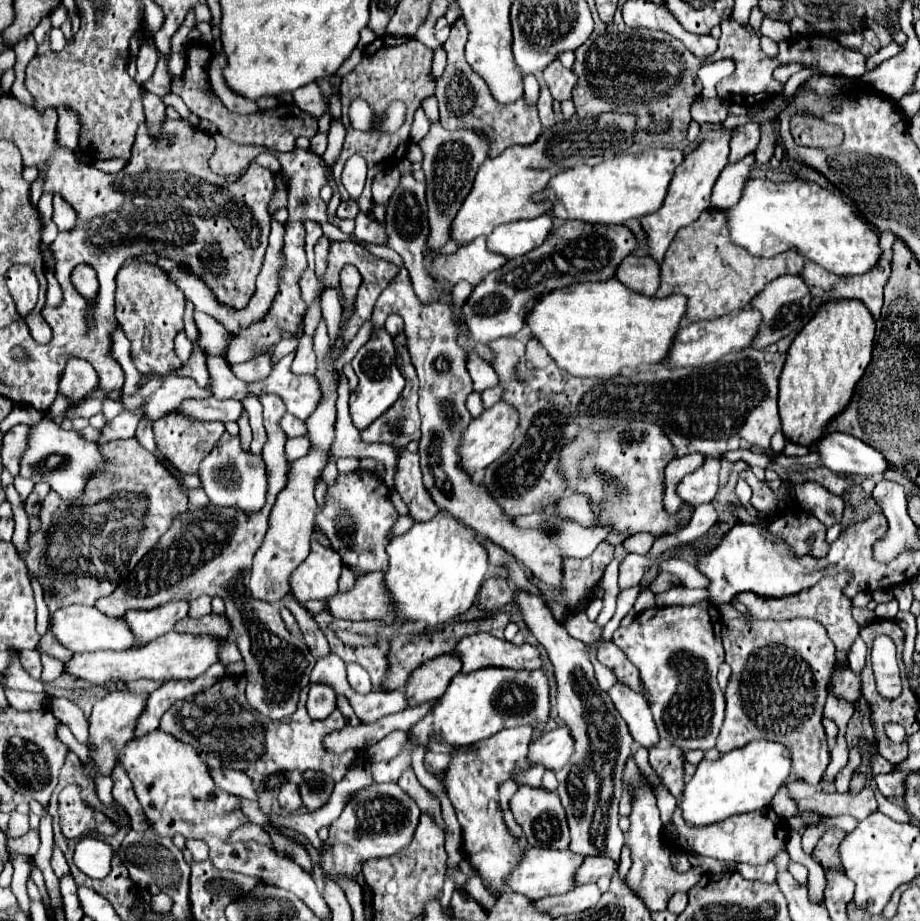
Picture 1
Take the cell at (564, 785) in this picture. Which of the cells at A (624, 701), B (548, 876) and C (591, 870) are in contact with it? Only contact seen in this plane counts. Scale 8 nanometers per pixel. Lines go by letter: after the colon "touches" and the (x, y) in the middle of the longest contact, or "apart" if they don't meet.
A: touches (621, 717)
B: touches (575, 852)
C: touches (602, 855)

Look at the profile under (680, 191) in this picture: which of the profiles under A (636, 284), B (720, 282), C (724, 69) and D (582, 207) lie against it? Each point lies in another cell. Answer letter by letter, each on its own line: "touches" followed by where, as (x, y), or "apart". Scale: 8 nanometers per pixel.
A: touches (653, 259)
B: touches (679, 230)
C: apart
D: touches (666, 193)

